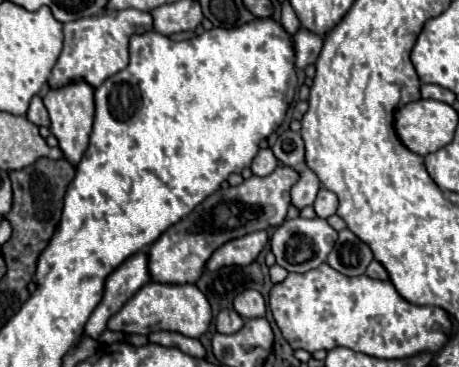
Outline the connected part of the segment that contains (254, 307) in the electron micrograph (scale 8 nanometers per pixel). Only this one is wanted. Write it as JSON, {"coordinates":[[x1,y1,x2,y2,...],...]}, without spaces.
{"coordinates":[[246,289,240,295,236,295,234,299,234,309,244,317,244,319,252,319,252,317,264,317,266,313,266,303,262,299,262,295,254,289]]}

